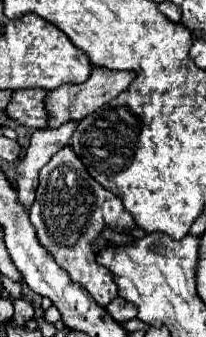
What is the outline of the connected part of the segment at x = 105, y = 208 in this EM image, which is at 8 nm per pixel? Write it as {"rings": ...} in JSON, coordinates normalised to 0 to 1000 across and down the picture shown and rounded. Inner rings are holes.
{"rings":[[[320,433],[272,451],[194,504],[194,546],[175,564],[175,593],[146,611],[146,653],[175,671],[194,724],[272,766],[272,777],[359,837],[398,843],[437,878],[456,878],[485,908],[524,908],[534,890],[573,878],[544,813],[505,789],[466,783],[476,742],[447,730],[447,718],[485,706],[515,665],[573,688],[612,688],[650,677],[650,653],[621,629],[602,629],[583,588],[437,528],[350,439]]]}

